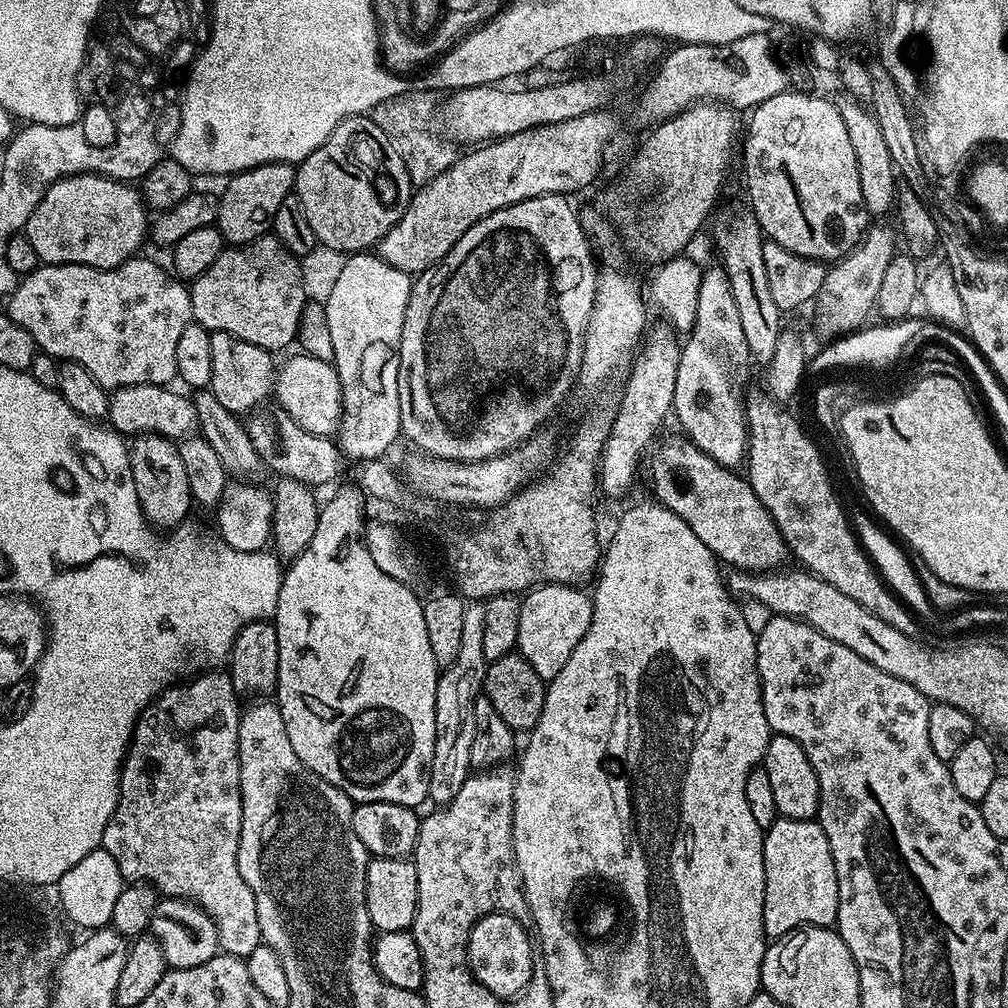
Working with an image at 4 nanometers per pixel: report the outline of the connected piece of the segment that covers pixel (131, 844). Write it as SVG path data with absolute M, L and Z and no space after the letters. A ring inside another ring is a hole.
M208 670L187 682L177 683L160 693L145 708L140 719L136 721L136 730L132 734L132 742L128 745L128 753L124 756L124 766L120 770L120 801L102 834L100 842L118 862L118 870L122 870L125 881L150 884L161 897L190 900L197 904L204 912L212 915L212 921L216 923L216 929L220 934L221 949L227 955L247 958L262 941L260 939L260 927L258 926L256 899L250 890L250 886L246 886L246 878L242 878L242 870L238 870L238 846L242 834L242 790L240 789L238 730L240 729L242 704L239 704L241 701L232 685L231 675L227 671L220 671L224 670Z

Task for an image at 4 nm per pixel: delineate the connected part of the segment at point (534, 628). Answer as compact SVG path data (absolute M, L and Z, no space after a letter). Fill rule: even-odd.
M541 583L539 586L533 587L521 599L516 651L522 658L526 658L526 662L530 662L530 666L534 666L534 670L546 682L553 680L558 674L558 670L562 670L562 666L566 666L566 662L570 662L570 654L574 654L574 648L578 646L578 642L582 642L586 630L590 630L592 597L587 591L585 593L584 591L583 587L570 584Z

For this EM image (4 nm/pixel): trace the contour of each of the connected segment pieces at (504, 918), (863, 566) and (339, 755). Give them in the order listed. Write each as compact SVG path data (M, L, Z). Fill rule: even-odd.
M501 912L485 913L471 928L467 942L468 964L472 975L480 984L500 999L515 999L528 986L533 976L533 962L536 959L534 944L530 942L529 931L521 926L512 915Z
M751 387L745 391L745 412L748 424L748 451L746 453L746 479L767 512L774 518L775 525L789 548L789 553L803 563L801 564L812 575L830 583L836 590L854 599L860 606L865 606L872 614L889 623L896 630L907 636L916 636L919 625L902 604L898 596L888 588L876 567L860 545L848 514L842 510L841 504L830 482L828 470L815 442L804 432L801 424L784 408L779 401L773 399L767 391Z
M359 487L340 488L320 509L318 530L310 538L310 546L287 565L280 582L278 606L274 623L278 634L278 678L274 689L274 703L280 708L282 722L286 722L286 735L294 746L294 754L314 770L326 782L342 790L353 802L373 804L390 802L398 806L419 809L420 803L428 800L430 786L430 766L434 758L436 741L436 723L434 722L434 702L436 687L440 681L441 669L434 662L434 653L430 650L430 638L426 635L426 618L421 597L412 593L407 584L395 581L374 562L365 540L366 519L364 520L364 500L366 496Z

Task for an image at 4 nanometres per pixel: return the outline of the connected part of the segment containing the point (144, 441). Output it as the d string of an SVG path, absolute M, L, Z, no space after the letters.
M158 433L137 435L130 444L132 473L138 490L144 516L153 529L175 530L185 523L188 507L194 501L190 494L190 482L186 480L186 466L182 466L179 447L171 439Z

